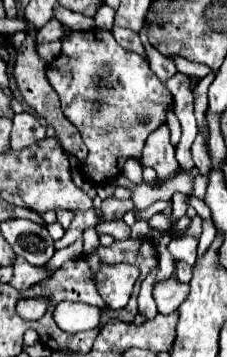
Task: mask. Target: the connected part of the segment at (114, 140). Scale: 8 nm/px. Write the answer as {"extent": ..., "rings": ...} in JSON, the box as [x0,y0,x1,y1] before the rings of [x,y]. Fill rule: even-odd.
{"extent":[47,29,171,183],"rings":[[[107,29],[71,31],[61,39],[61,45],[61,55],[47,69],[47,79],[61,99],[63,115],[81,131],[89,149],[81,165],[85,179],[93,183],[111,181],[121,173],[127,157],[141,157],[147,135],[165,123],[171,93],[161,85],[149,63],[141,55],[123,49]],[[97,101],[105,103],[93,115],[91,105]]]}

